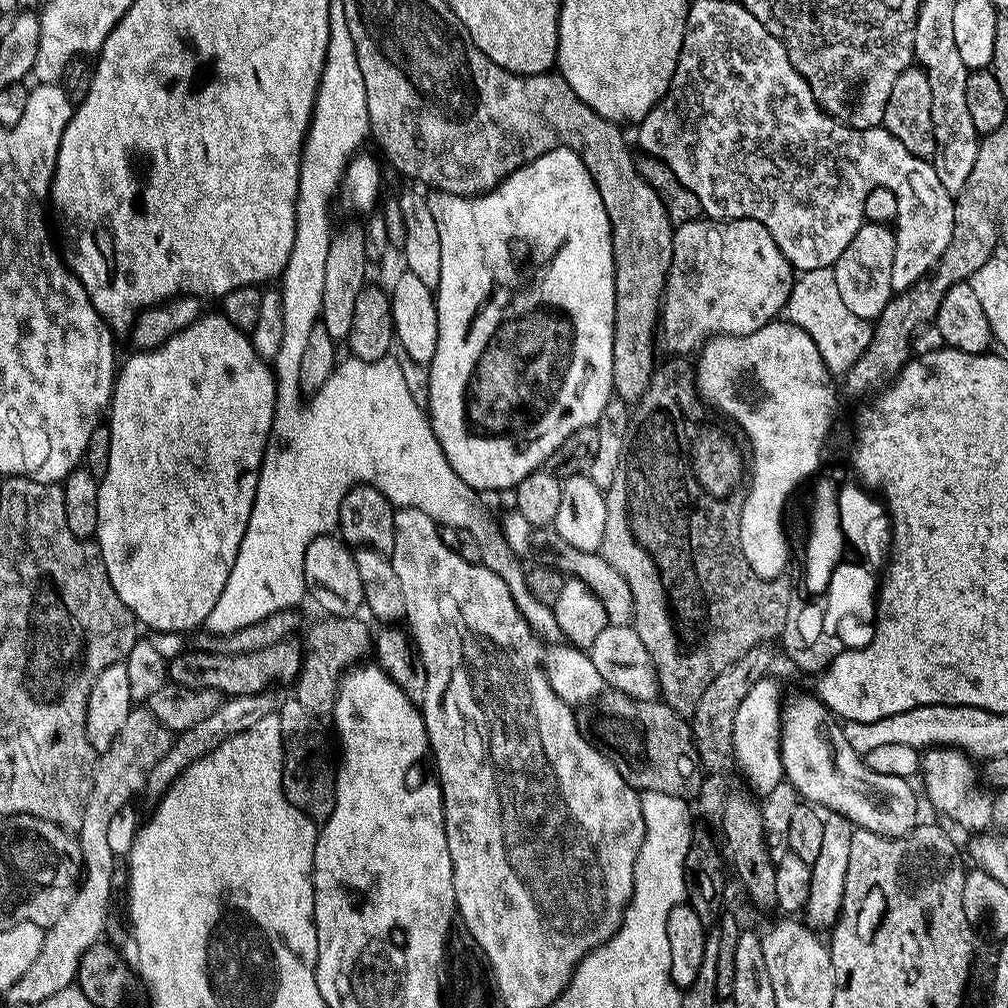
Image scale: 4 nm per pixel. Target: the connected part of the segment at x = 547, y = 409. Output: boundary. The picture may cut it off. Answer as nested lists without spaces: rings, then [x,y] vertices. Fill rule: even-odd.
[[[555,148],[514,170],[497,188],[480,196],[459,196],[435,190],[427,193],[430,214],[438,222],[438,242],[442,242],[442,274],[434,289],[436,313],[438,314],[438,350],[429,368],[429,398],[426,415],[432,421],[436,441],[446,454],[446,462],[477,493],[496,494],[502,488],[515,488],[526,474],[541,471],[547,465],[550,454],[574,434],[574,430],[593,427],[596,419],[606,410],[606,402],[613,399],[612,371],[614,370],[614,254],[612,253],[612,227],[590,178],[590,170],[569,148]]]

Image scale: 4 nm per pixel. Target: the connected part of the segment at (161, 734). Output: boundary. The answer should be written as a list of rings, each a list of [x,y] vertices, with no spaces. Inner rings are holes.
[[[133,707],[126,718],[122,730],[118,730],[118,738],[110,742],[105,752],[99,753],[96,768],[92,772],[92,793],[86,802],[86,814],[82,814],[82,826],[78,833],[84,866],[82,879],[79,881],[76,897],[66,906],[62,918],[54,922],[44,934],[42,950],[38,958],[34,958],[34,966],[10,986],[6,1000],[12,1004],[32,1004],[39,1006],[46,998],[54,998],[58,990],[73,987],[76,975],[82,962],[82,954],[90,950],[104,935],[106,914],[110,910],[108,904],[112,900],[112,875],[116,872],[118,858],[110,850],[106,834],[114,814],[122,810],[122,806],[135,801],[135,796],[148,787],[148,772],[154,770],[157,762],[170,750],[174,734],[158,718],[154,718],[147,707]]]

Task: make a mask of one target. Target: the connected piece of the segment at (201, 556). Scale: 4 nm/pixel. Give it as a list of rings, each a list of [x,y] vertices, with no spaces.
[[[222,314],[201,315],[199,320],[186,326],[186,330],[162,342],[162,346],[149,352],[133,351],[131,355],[125,364],[123,361],[119,365],[116,382],[112,386],[110,411],[106,416],[110,430],[110,466],[106,466],[106,474],[98,480],[98,530],[94,540],[100,546],[110,586],[114,586],[118,598],[126,602],[128,609],[136,615],[143,627],[145,624],[146,627],[153,628],[153,633],[156,634],[191,633],[207,621],[210,610],[214,610],[214,602],[221,600],[222,586],[229,584],[230,570],[234,570],[234,558],[238,558],[238,550],[250,522],[250,510],[254,506],[254,494],[258,490],[259,465],[268,445],[272,419],[276,413],[276,374],[269,361],[255,352],[249,333],[238,330],[238,326],[231,324]]]

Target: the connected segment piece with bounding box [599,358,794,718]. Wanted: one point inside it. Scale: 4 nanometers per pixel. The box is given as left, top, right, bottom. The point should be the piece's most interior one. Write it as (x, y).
(673, 513)

